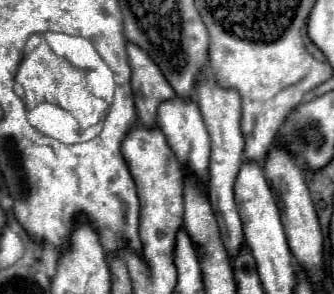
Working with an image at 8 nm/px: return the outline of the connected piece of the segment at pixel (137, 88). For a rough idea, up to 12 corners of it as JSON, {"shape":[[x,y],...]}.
{"shape":[[127,43],[131,89],[141,125],[157,123],[159,103],[175,97],[157,63]]}

